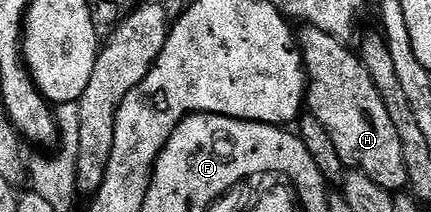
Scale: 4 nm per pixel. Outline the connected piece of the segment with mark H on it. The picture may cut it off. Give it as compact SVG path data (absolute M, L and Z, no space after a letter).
M308 26L302 29L302 32L299 32L299 47L301 58L305 61L305 75L308 80L307 108L326 128L346 169L367 174L379 186L394 194L408 189L407 166L403 166L403 146L399 146L395 122L391 122L391 114L387 114L387 106L375 82L371 82L371 74L363 66L360 55L356 51L348 52L345 49L348 47L331 34L323 34L319 29Z

